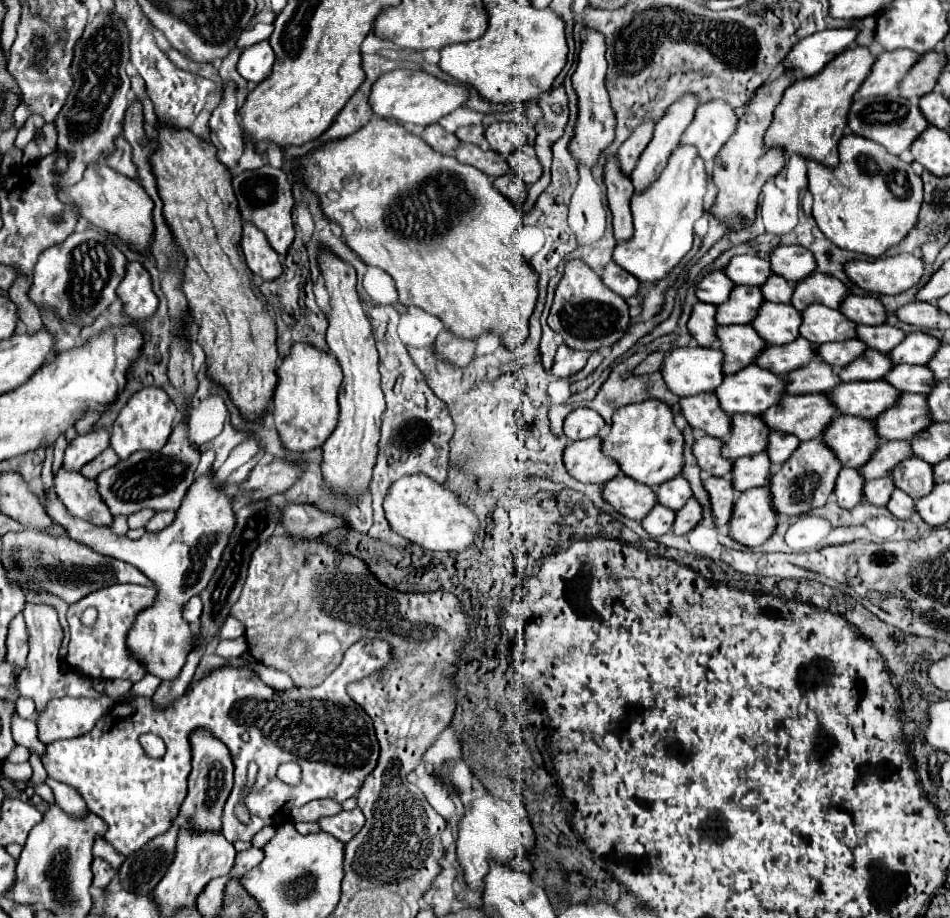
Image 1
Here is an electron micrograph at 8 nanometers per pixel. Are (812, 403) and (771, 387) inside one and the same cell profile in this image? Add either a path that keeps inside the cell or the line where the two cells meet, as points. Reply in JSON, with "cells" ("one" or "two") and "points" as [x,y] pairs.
{"cells":"two","points":[[761,415],[764,412],[766,412],[766,410],[769,410],[772,406],[778,406],[779,401],[782,401],[782,398],[785,396],[785,394]]}

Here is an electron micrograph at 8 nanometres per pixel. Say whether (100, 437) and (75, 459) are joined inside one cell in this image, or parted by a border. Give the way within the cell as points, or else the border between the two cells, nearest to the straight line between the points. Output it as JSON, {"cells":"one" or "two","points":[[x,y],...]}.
{"cells":"one","points":[[73,455]]}

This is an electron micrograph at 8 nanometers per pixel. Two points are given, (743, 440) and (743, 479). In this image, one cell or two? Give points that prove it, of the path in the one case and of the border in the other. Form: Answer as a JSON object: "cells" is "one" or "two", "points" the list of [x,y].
{"cells":"two","points":[[733,461],[736,458],[741,458],[744,456],[753,456],[754,454],[759,454],[765,451]]}

